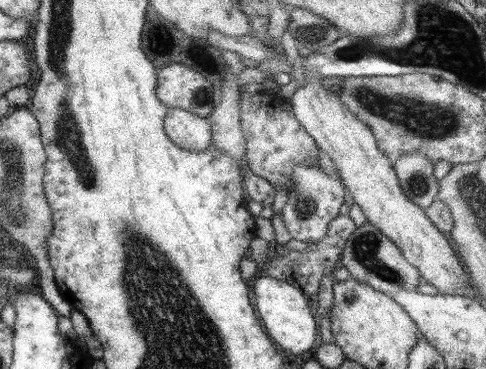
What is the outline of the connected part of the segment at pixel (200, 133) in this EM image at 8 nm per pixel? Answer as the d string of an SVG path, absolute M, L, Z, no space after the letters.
M169 108L163 124L165 136L179 148L203 152L212 146L211 123L207 118L180 108Z

